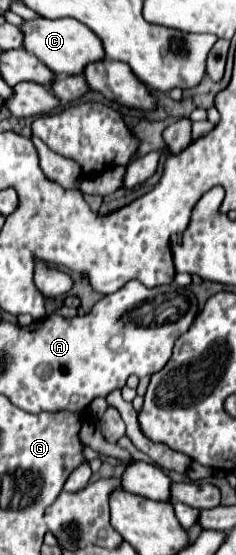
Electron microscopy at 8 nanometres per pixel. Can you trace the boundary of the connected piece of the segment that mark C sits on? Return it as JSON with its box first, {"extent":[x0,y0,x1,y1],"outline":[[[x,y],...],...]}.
{"extent":[22,18,106,76],"outline":[[[62,18],[62,20],[28,20],[22,24],[24,32],[24,48],[34,54],[40,62],[44,62],[56,76],[78,76],[84,74],[86,66],[92,62],[102,62],[106,58],[102,40],[90,32],[90,28],[82,26],[74,18]]]}

